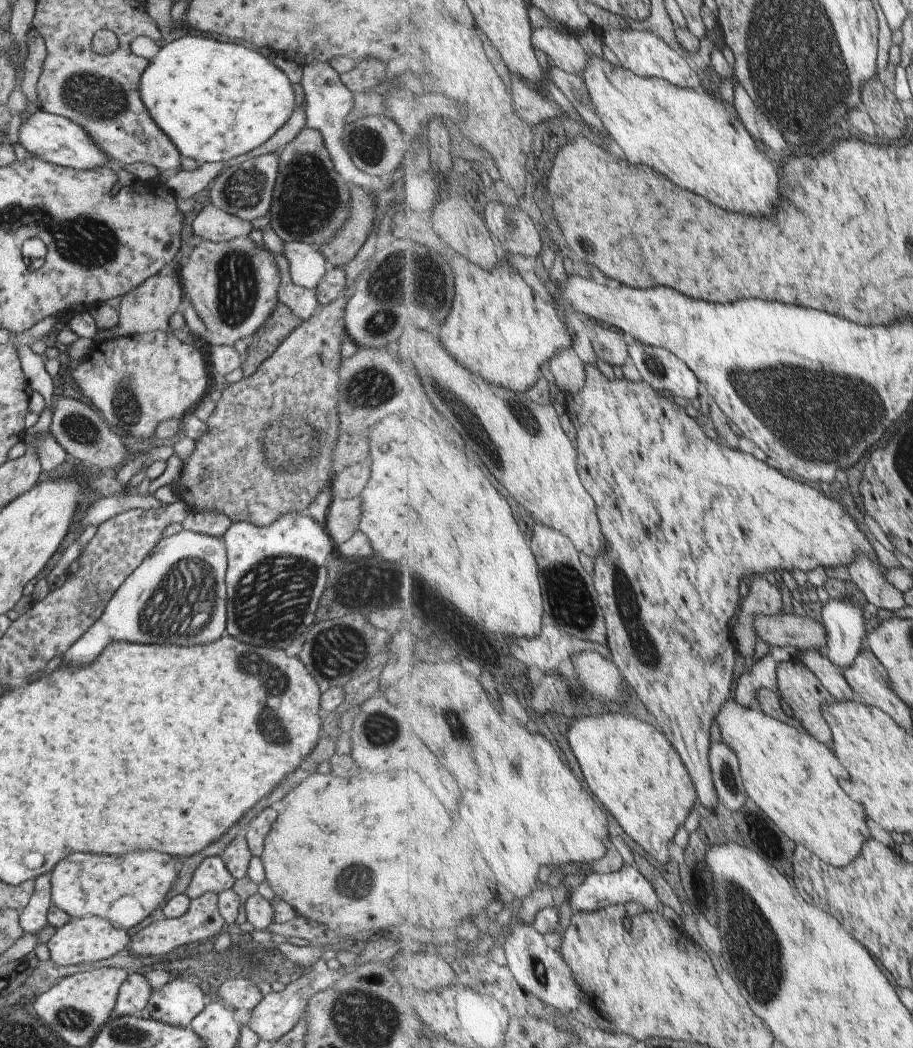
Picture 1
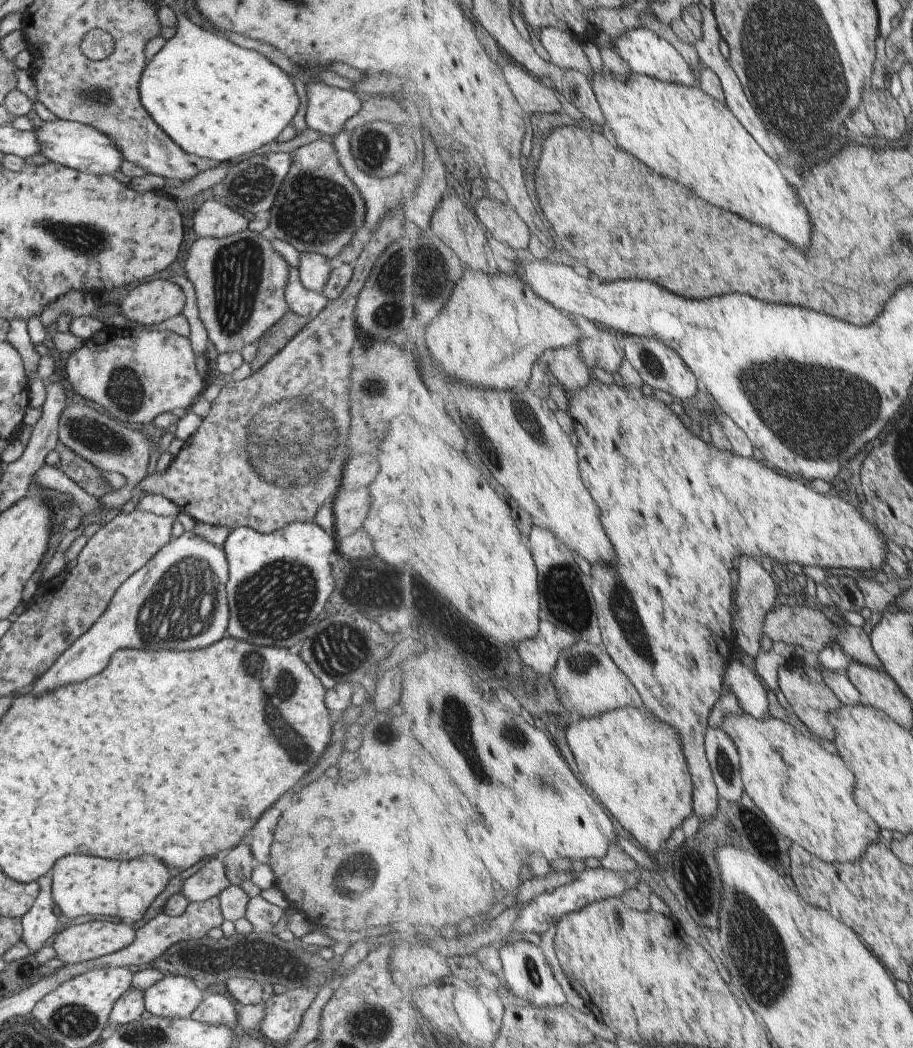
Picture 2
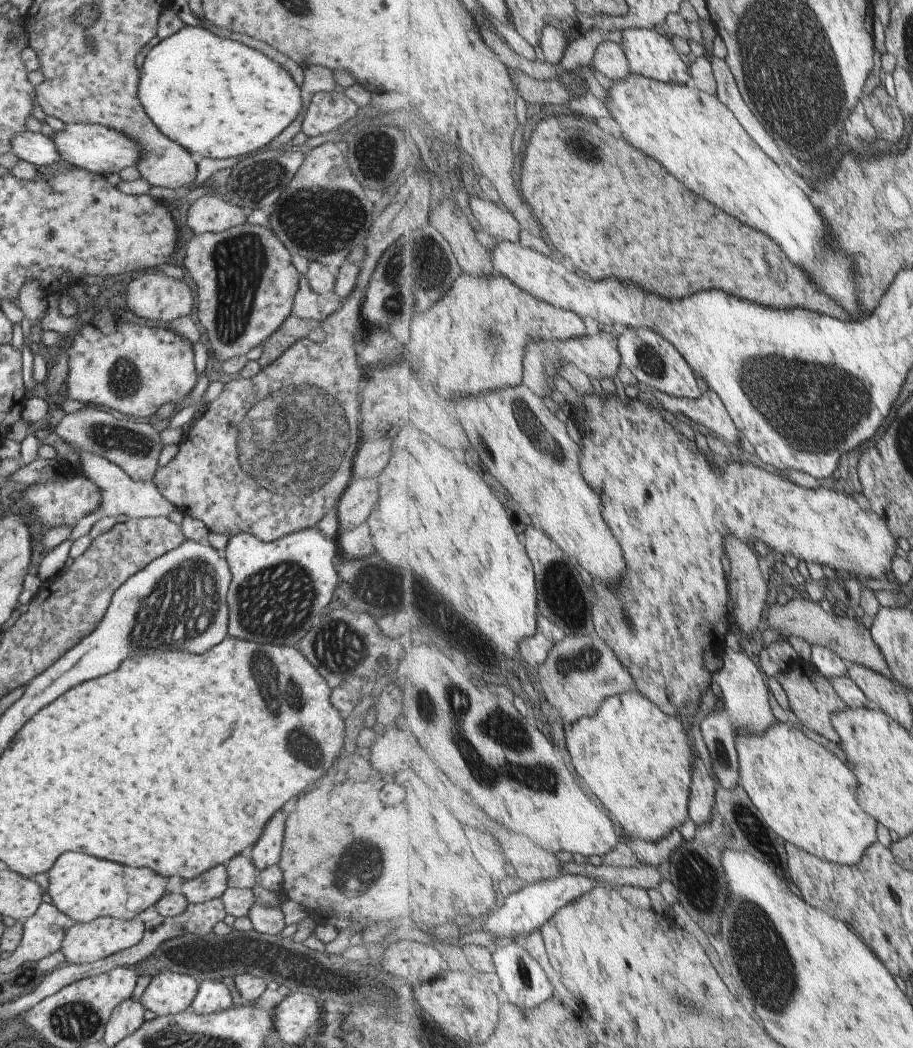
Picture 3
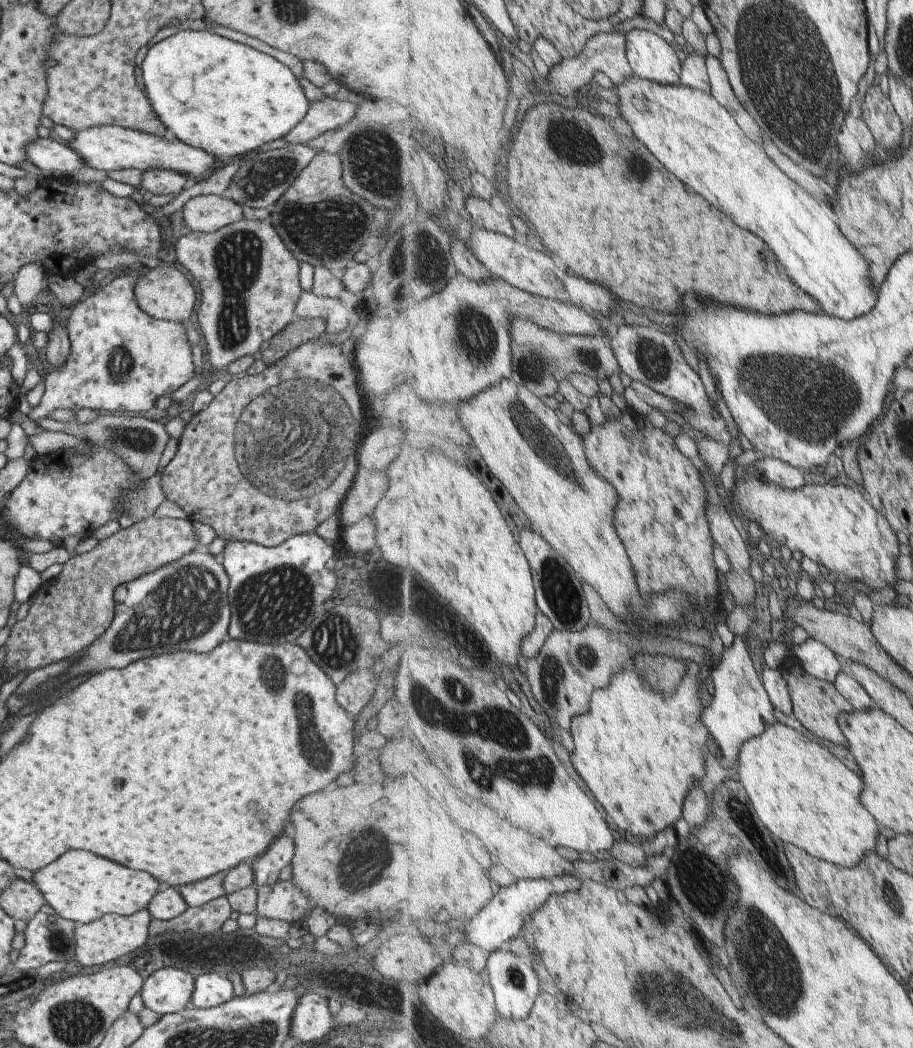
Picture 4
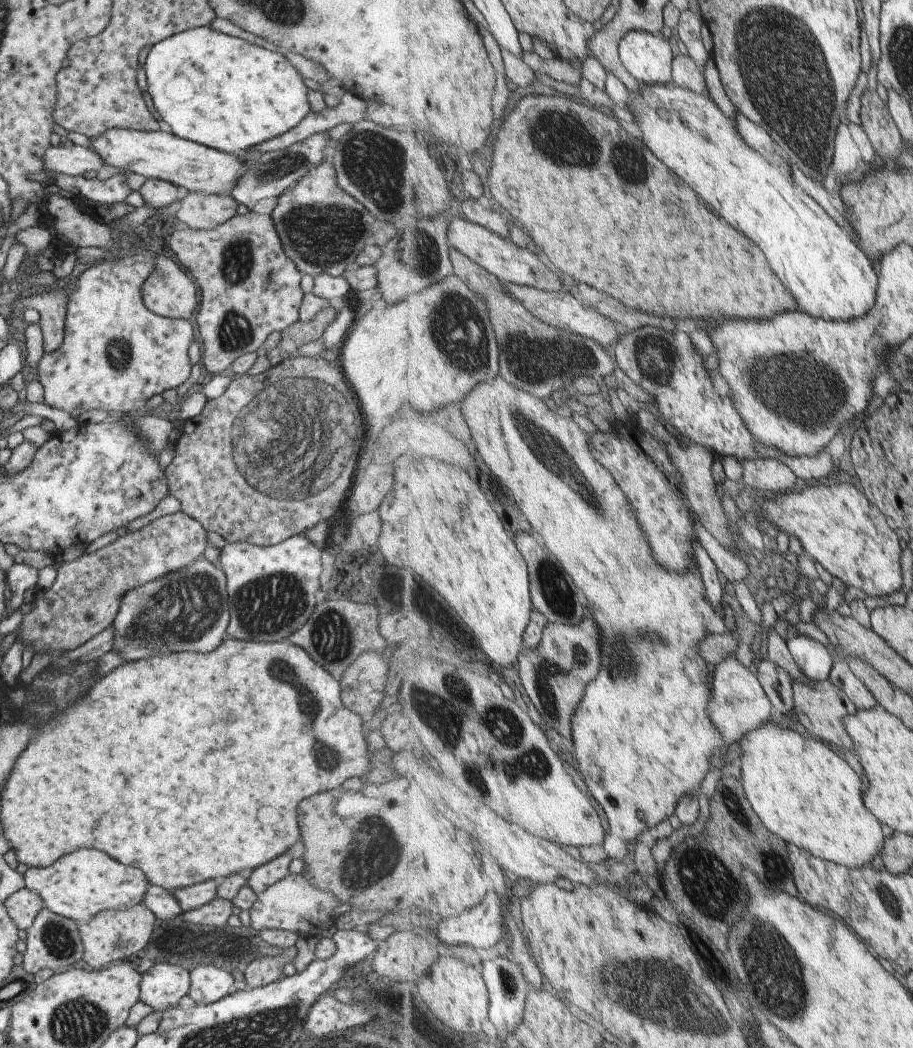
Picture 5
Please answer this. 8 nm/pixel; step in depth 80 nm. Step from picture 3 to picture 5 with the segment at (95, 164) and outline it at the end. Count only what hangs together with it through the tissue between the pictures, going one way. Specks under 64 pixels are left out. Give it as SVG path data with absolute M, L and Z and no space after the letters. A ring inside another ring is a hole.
M165 128L159 131L138 131L133 129L111 129L105 131L102 135L90 139L88 147L92 150L107 166L114 166L117 169L124 169L143 175L146 179L161 179L172 182L180 190L189 190L191 193L205 193L208 195L217 195L223 192L229 185L234 185L238 181L238 176L244 173L248 167L241 164L237 154L227 154L221 151L206 147L193 141L188 141L173 133L168 132Z

